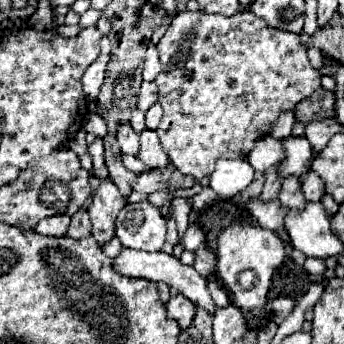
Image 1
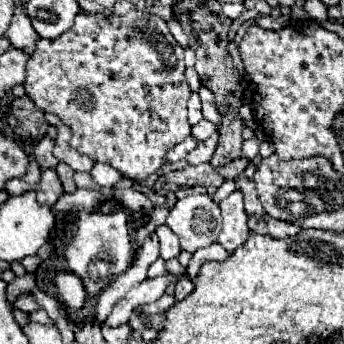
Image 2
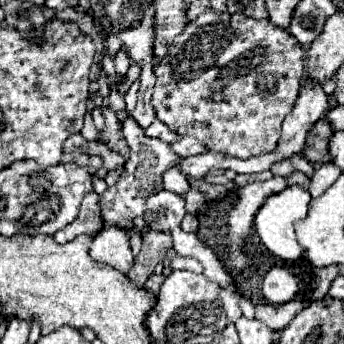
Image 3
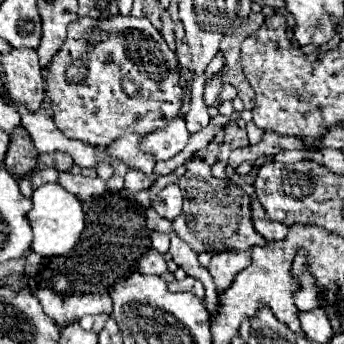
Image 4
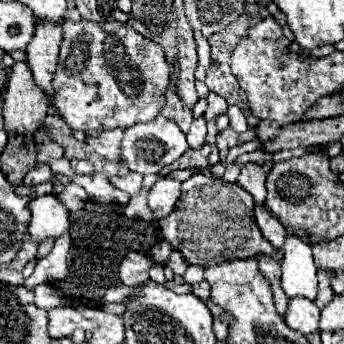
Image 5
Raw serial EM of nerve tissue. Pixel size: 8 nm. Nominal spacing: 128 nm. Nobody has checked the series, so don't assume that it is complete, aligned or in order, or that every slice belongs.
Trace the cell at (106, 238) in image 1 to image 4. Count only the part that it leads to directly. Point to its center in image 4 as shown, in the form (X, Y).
(223, 266)

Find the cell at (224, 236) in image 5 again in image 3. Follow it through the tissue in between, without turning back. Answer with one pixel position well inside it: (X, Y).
(123, 206)

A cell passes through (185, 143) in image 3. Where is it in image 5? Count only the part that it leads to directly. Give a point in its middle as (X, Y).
(107, 145)

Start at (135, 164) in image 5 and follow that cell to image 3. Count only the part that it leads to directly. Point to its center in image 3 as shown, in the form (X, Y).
(158, 130)

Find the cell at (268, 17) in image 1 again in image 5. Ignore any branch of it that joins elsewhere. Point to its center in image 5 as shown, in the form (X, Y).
(9, 26)

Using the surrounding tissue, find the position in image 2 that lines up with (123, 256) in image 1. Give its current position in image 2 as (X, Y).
(220, 256)

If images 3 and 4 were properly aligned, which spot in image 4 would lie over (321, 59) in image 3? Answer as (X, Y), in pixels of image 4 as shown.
(22, 59)

